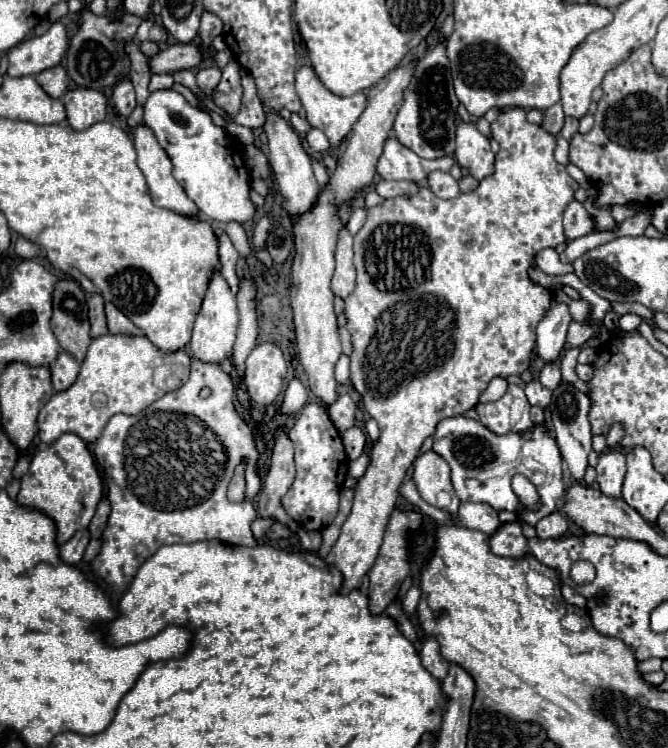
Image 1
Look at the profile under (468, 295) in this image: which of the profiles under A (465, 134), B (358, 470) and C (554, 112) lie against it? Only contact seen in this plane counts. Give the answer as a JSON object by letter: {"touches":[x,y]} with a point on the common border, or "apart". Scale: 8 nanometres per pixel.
{"A":{"touches":[493,171]},"B":{"touches":[367,463]},"C":{"touches":[547,130]}}

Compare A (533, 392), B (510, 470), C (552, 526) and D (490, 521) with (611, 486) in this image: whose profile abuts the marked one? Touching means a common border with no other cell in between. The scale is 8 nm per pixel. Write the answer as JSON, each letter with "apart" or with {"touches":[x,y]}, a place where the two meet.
{"A":"apart","B":"apart","C":"apart","D":"apart"}

